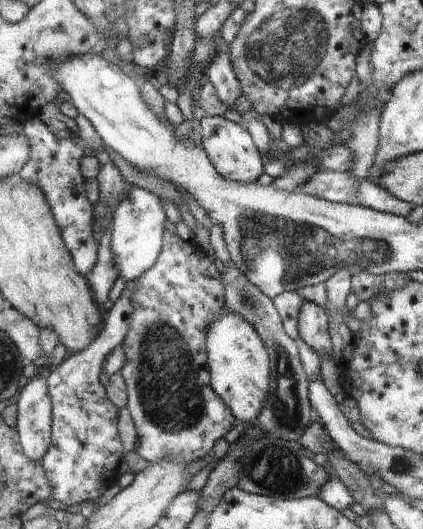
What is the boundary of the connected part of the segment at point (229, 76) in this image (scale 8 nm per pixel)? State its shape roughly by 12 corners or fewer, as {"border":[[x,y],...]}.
{"border":[[219,49],[206,79],[220,103],[235,111],[242,93],[231,67],[229,51]]}

